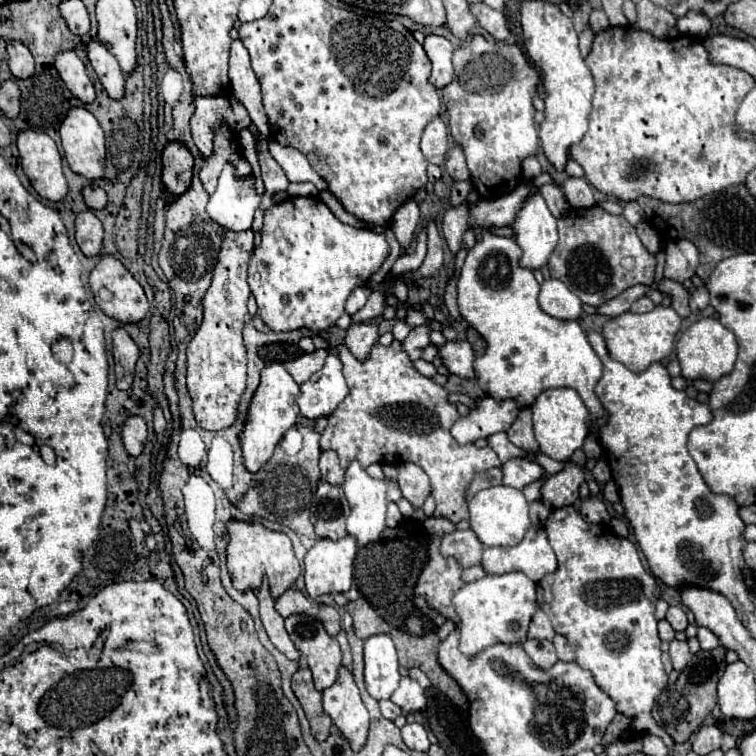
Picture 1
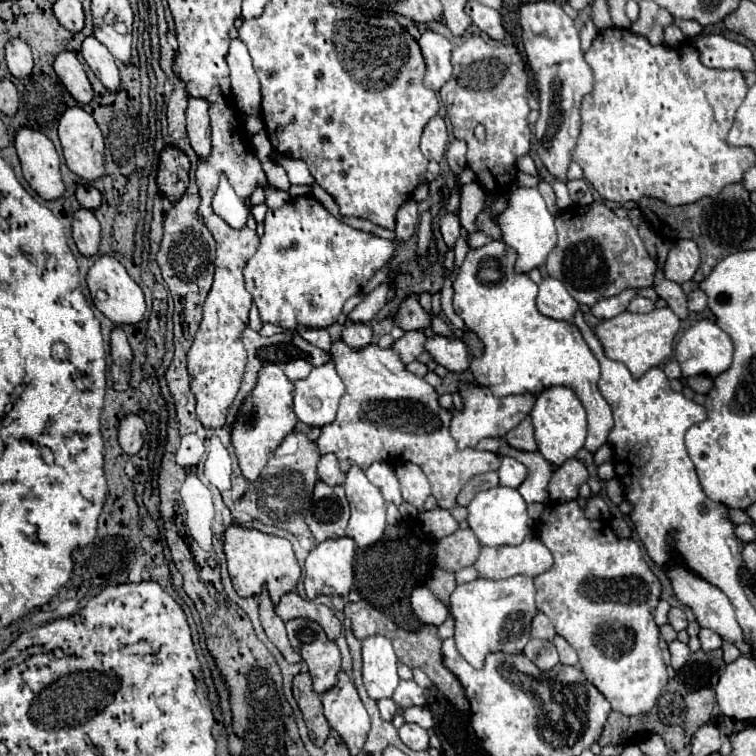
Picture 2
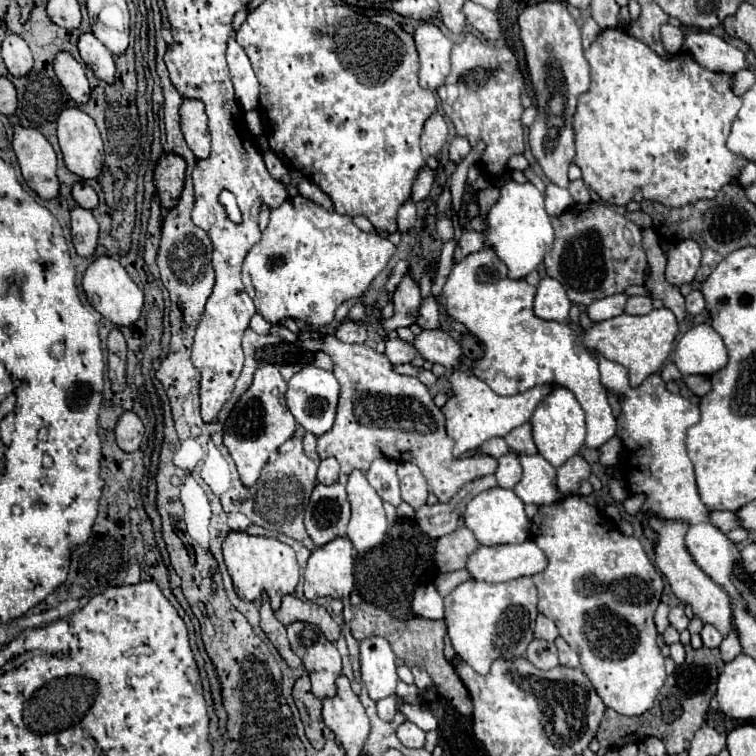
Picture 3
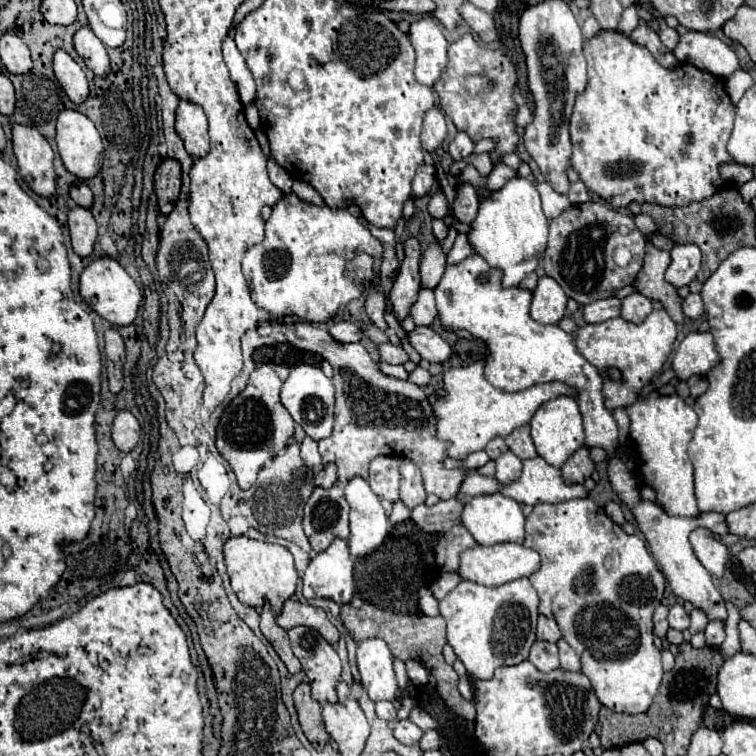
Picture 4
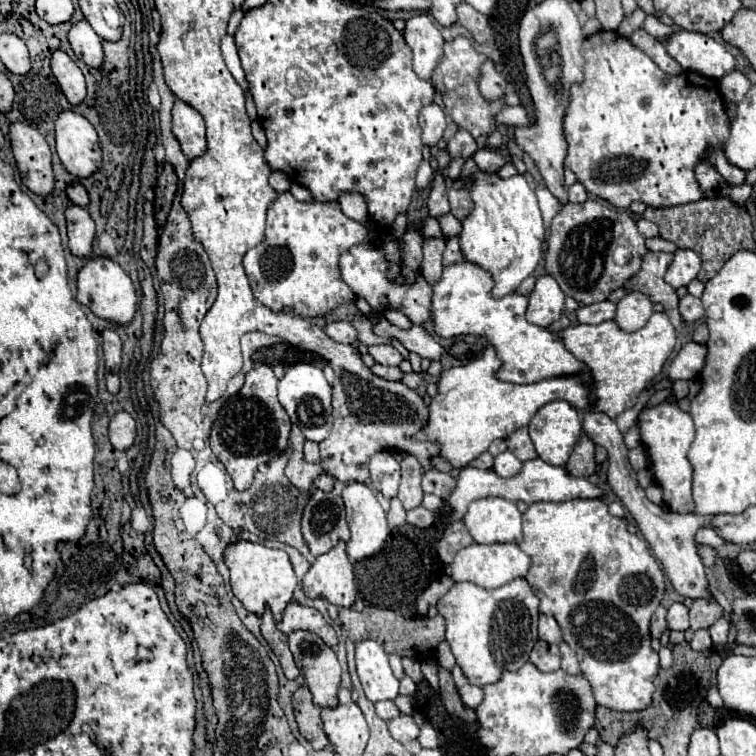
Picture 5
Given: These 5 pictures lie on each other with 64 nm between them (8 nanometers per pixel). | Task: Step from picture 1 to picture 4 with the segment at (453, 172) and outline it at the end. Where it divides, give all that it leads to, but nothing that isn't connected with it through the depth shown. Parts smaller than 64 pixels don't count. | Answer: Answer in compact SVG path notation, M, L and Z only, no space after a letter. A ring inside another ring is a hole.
M458 132L454 136L454 140L450 142L448 152L450 152L452 160L460 160L460 158L470 156L474 152L474 142L472 142L472 138L466 132Z

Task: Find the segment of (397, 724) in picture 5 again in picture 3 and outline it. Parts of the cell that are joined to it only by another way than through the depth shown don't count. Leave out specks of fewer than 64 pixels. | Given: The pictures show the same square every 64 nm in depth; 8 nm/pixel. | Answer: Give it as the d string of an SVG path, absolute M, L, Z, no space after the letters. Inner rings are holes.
M404 722L404 724L400 724L398 728L396 728L396 736L398 736L398 740L404 744L404 746L408 746L408 748L422 748L424 746L424 736L426 736L426 732L424 730L420 730L416 724L412 724L412 722Z

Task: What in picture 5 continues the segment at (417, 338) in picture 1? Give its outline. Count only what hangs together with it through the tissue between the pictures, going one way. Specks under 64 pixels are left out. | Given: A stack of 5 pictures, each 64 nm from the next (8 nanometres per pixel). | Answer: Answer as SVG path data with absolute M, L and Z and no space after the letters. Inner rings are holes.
M392 344L368 346L368 354L374 358L374 362L378 362L382 366L398 366L402 362L400 352Z

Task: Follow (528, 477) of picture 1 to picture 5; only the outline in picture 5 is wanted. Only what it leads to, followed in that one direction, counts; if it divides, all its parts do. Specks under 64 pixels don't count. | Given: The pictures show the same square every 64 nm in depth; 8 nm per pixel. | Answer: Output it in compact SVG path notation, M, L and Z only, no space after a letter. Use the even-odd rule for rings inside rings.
M506 450L494 458L494 472L502 478L516 476L520 472L520 468L522 468L522 462L510 450Z

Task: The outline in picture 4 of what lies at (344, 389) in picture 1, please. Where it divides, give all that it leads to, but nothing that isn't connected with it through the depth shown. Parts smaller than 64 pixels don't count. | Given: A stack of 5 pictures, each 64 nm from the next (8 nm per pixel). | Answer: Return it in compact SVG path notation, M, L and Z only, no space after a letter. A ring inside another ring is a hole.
M298 364L290 370L290 376L284 380L280 388L280 400L290 412L292 420L304 428L304 432L312 440L322 440L332 434L332 412L334 412L334 386L332 380L324 376L324 372L310 364Z

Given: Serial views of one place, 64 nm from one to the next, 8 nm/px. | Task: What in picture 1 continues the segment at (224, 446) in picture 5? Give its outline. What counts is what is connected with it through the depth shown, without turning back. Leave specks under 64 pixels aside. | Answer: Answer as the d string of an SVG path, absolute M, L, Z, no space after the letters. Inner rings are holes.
M271 362L264 366L260 374L260 386L254 392L254 398L250 402L246 420L244 420L244 430L240 434L240 446L242 446L242 456L244 456L244 466L248 472L258 472L268 458L272 456L274 448L282 440L282 436L296 424L298 418L298 384L292 380L292 376L284 370L284 366L278 362Z

